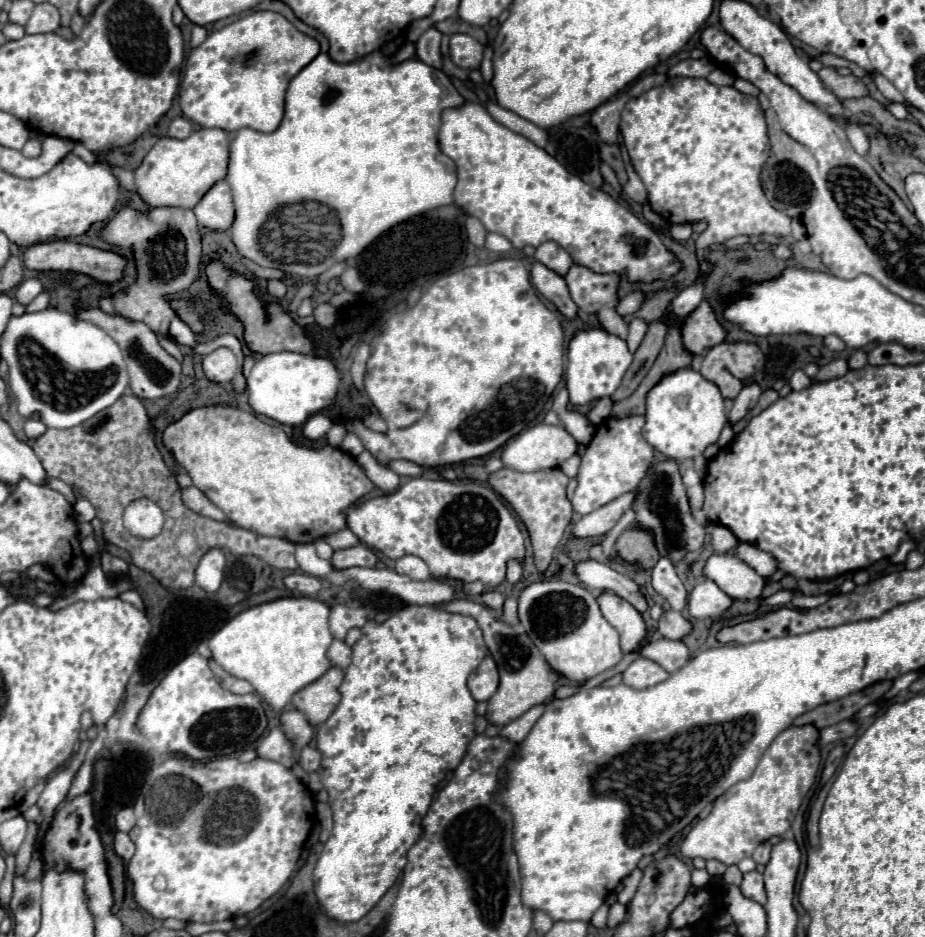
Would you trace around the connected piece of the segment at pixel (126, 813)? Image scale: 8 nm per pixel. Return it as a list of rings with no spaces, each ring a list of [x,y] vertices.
[[[122,808],[118,814],[116,814],[116,830],[120,832],[130,832],[136,824],[136,818],[134,818],[134,812],[132,808]]]

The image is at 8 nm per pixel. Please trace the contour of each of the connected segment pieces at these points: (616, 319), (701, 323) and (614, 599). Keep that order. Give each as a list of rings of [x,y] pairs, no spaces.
[[[572,266],[564,276],[576,306],[588,314],[598,314],[604,330],[626,340],[628,324],[616,312],[618,274],[596,274],[584,266]]]
[[[706,300],[682,322],[682,340],[690,354],[702,354],[702,350],[720,344],[724,336],[726,332]]]
[[[604,592],[598,598],[598,604],[604,618],[618,630],[622,652],[626,654],[636,650],[638,644],[648,636],[648,628],[642,614],[636,612],[632,604],[610,592]]]

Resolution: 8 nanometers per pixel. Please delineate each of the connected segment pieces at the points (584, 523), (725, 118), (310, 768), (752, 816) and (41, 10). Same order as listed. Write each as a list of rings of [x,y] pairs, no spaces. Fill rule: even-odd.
[[[624,494],[616,500],[612,500],[610,504],[598,508],[596,512],[590,512],[586,516],[582,516],[574,528],[572,528],[572,536],[574,538],[592,538],[592,536],[602,536],[606,532],[610,532],[614,528],[614,524],[618,522],[618,518],[632,506],[634,494]]]
[[[668,78],[662,86],[628,100],[622,110],[620,132],[630,162],[644,182],[652,210],[670,224],[708,224],[708,230],[704,232],[708,238],[700,234],[696,240],[698,254],[704,254],[710,244],[720,244],[740,234],[790,234],[790,218],[766,202],[760,186],[760,168],[768,158],[768,134],[764,112],[756,96],[746,96],[734,86],[710,84],[706,78]]]
[[[306,746],[300,750],[300,766],[306,772],[316,772],[320,768],[320,752],[312,746]]]
[[[800,726],[784,730],[764,752],[754,774],[748,780],[736,782],[728,792],[716,798],[710,816],[698,820],[682,842],[683,858],[694,860],[720,860],[724,864],[738,864],[742,858],[752,856],[760,842],[772,836],[782,836],[790,828],[802,798],[808,794],[816,780],[820,766],[820,750],[816,746],[818,730],[814,726]]]
[[[44,2],[38,4],[28,20],[28,24],[24,26],[28,34],[42,34],[42,32],[56,32],[60,26],[60,12],[56,6]]]

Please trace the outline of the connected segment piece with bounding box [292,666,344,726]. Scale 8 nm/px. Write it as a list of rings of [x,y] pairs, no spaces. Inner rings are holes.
[[[332,666],[322,678],[318,678],[316,682],[296,692],[292,698],[292,706],[304,712],[304,716],[312,726],[320,726],[340,702],[338,686],[342,684],[342,678],[344,678],[344,672]]]

